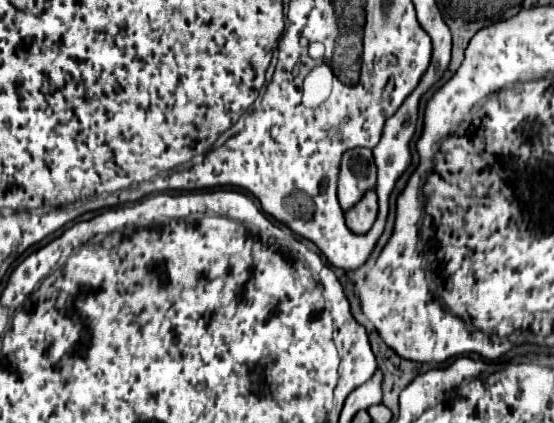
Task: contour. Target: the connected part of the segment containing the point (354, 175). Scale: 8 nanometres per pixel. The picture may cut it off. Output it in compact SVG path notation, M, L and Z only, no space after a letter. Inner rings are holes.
M352 148L346 150L340 162L338 176L338 202L342 210L350 210L366 190L376 186L376 166L372 150Z

